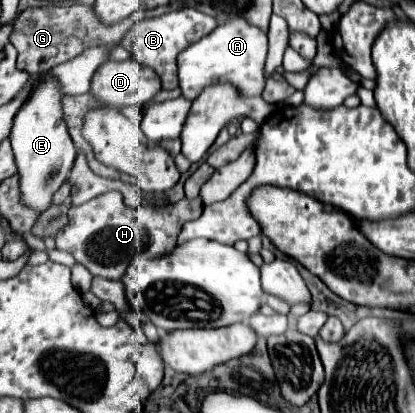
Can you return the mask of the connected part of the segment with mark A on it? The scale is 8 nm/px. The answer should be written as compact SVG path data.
M233 17L227 21L221 21L213 33L203 37L201 41L189 45L183 53L179 53L177 67L179 67L179 89L181 97L193 101L203 87L215 85L215 83L229 83L237 89L241 97L257 97L263 93L265 87L265 65L267 55L267 35L257 29L255 25L247 23L243 17Z

